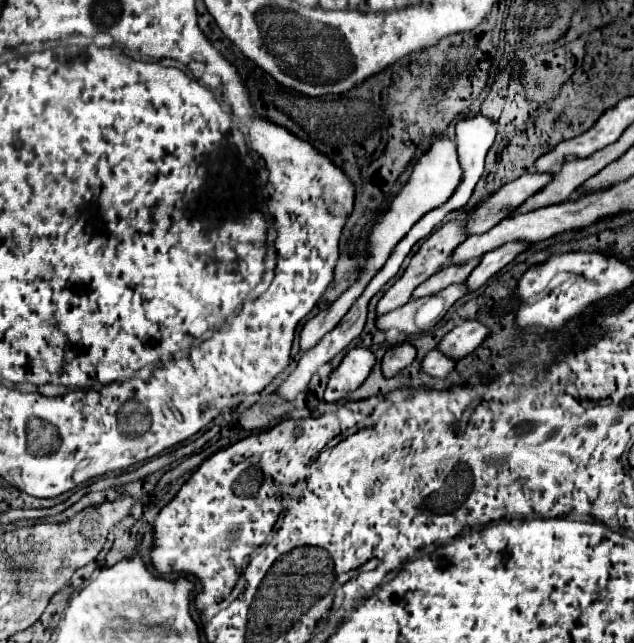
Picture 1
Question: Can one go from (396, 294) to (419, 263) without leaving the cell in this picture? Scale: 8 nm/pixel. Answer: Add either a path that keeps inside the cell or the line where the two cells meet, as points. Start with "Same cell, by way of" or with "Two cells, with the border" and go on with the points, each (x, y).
Same cell, by way of (407, 279)

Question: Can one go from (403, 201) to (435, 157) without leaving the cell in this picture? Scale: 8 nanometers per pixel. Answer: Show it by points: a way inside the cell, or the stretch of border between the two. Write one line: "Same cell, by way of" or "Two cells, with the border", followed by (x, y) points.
Same cell, by way of (431, 185)

